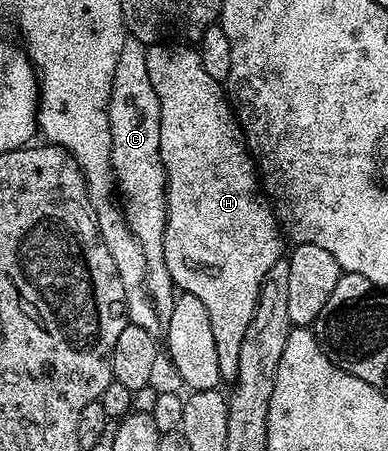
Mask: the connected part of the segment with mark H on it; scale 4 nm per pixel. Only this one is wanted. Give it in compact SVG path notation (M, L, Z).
M166 41L154 43L145 52L147 57L147 77L151 77L151 89L155 89L155 97L159 101L159 149L161 160L165 170L165 236L163 237L163 257L167 265L167 273L171 273L171 281L178 292L185 292L203 301L207 309L208 320L211 323L211 330L214 334L216 356L219 359L219 373L221 382L225 385L232 385L237 382L239 373L239 352L243 349L243 337L247 333L247 325L251 325L251 317L257 308L257 298L263 285L263 277L267 277L267 269L275 265L275 261L283 258L281 243L283 244L283 232L277 216L274 215L272 206L263 194L259 186L259 175L255 170L255 160L249 154L249 144L245 142L245 133L237 116L233 114L233 108L227 98L227 91L222 84L215 81L215 77L207 74L203 69L200 50L191 48L181 41Z

